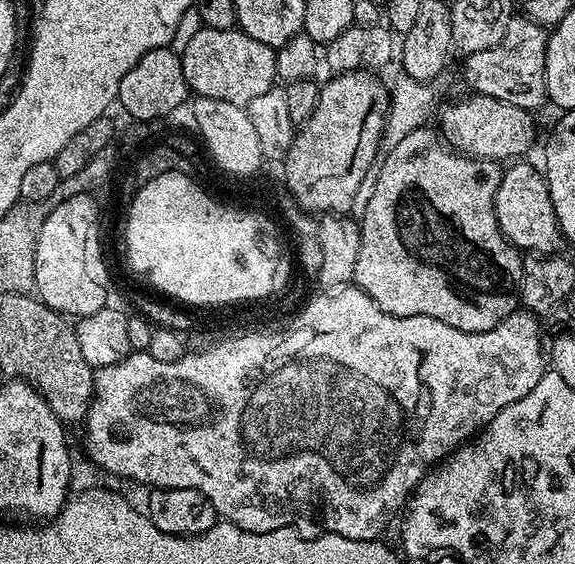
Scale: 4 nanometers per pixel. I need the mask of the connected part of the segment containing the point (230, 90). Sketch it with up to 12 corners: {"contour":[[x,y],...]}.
{"contour":[[238,27],[181,48],[195,96],[245,106],[276,87],[276,49]]}

